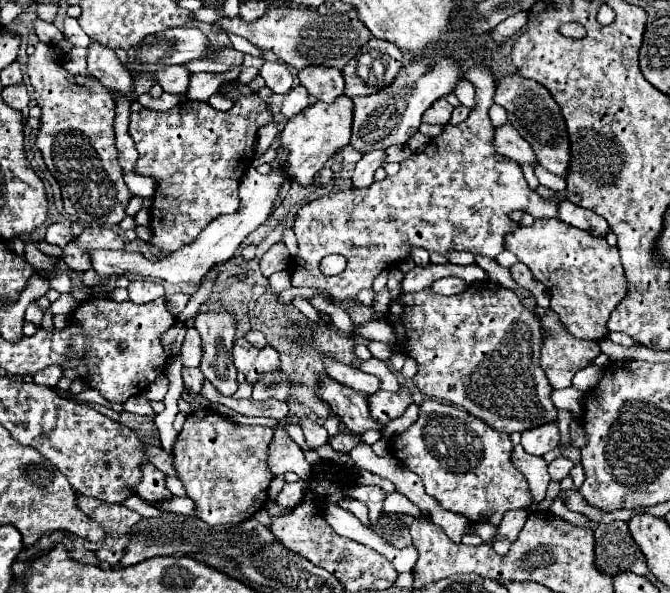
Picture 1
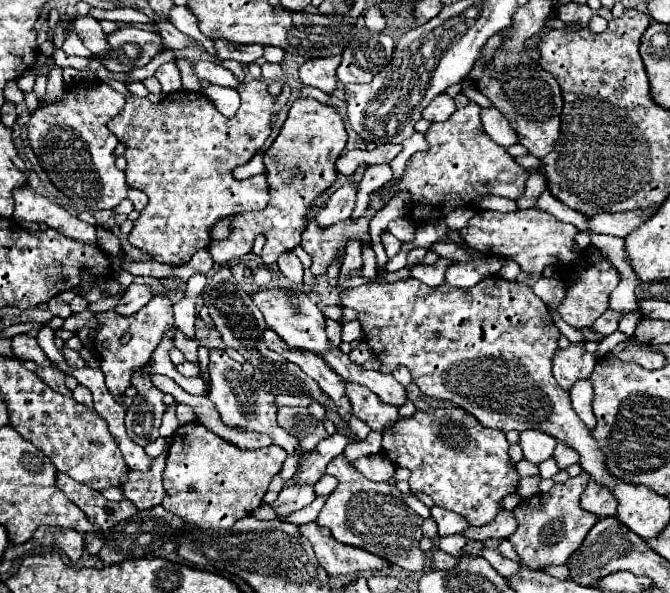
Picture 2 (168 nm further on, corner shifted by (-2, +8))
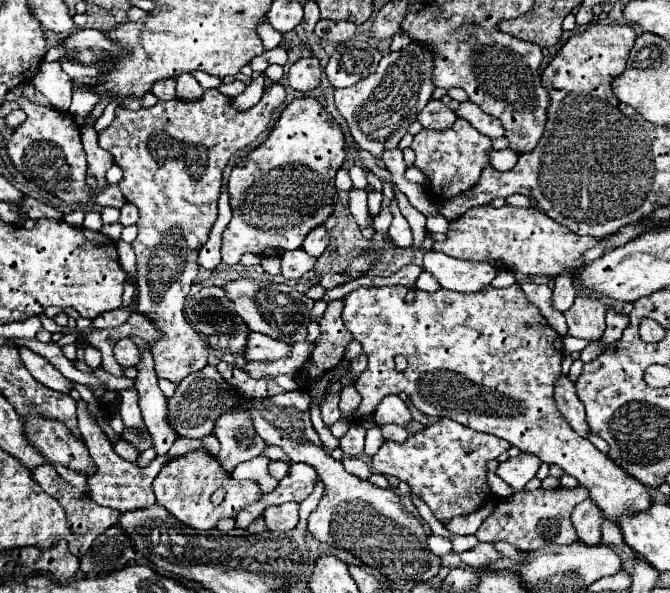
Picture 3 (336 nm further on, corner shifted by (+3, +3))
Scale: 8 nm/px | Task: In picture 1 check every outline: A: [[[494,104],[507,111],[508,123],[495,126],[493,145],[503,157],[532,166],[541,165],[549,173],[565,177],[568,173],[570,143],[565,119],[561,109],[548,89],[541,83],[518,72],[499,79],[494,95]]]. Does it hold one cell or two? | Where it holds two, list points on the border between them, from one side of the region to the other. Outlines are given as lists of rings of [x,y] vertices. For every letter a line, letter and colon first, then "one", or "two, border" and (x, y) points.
A: two, border (508, 121), (530, 146), (537, 164)

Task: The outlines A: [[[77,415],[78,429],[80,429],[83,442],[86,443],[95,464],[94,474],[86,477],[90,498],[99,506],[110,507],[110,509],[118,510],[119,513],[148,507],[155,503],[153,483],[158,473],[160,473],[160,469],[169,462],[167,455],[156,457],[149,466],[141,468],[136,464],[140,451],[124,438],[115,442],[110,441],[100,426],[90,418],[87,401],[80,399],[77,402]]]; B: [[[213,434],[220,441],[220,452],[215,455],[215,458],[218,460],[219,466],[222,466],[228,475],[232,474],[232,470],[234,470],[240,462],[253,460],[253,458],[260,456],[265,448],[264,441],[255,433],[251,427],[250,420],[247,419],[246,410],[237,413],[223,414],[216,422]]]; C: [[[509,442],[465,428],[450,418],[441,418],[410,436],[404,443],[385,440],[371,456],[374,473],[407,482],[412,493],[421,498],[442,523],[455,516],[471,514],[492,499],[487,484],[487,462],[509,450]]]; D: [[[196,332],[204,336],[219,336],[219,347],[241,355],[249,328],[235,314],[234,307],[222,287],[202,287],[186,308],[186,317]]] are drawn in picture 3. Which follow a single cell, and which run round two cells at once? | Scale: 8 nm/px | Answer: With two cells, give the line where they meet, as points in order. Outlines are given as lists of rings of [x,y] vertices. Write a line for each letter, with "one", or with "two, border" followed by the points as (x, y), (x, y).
A: two, border (111, 441), (111, 447), (121, 457), (135, 464)
B: one
C: one
D: one

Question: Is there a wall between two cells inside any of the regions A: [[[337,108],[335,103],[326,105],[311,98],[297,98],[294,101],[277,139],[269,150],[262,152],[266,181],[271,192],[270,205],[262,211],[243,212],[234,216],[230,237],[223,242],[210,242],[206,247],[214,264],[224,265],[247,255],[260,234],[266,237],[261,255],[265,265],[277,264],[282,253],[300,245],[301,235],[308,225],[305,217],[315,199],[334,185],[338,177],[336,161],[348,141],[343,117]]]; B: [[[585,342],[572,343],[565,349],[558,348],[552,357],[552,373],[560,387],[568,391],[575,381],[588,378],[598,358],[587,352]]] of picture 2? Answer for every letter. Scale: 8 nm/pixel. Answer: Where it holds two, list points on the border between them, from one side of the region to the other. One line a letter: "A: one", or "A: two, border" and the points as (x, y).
A: one
B: one

